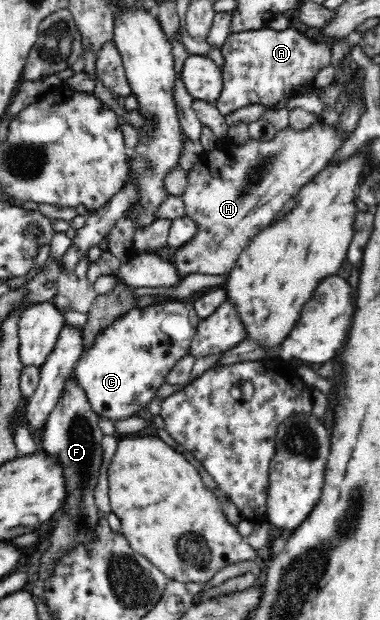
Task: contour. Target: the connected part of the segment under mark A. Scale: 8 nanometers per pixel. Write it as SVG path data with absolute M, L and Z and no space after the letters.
M266 26L264 29L232 33L221 51L225 61L222 68L225 84L222 95L215 105L224 115L250 105L276 107L293 97L304 96L306 92L313 89L316 74L331 66L332 54L326 39L308 36L304 30L300 30L300 27L294 28L294 26L289 26L286 30L271 30Z

